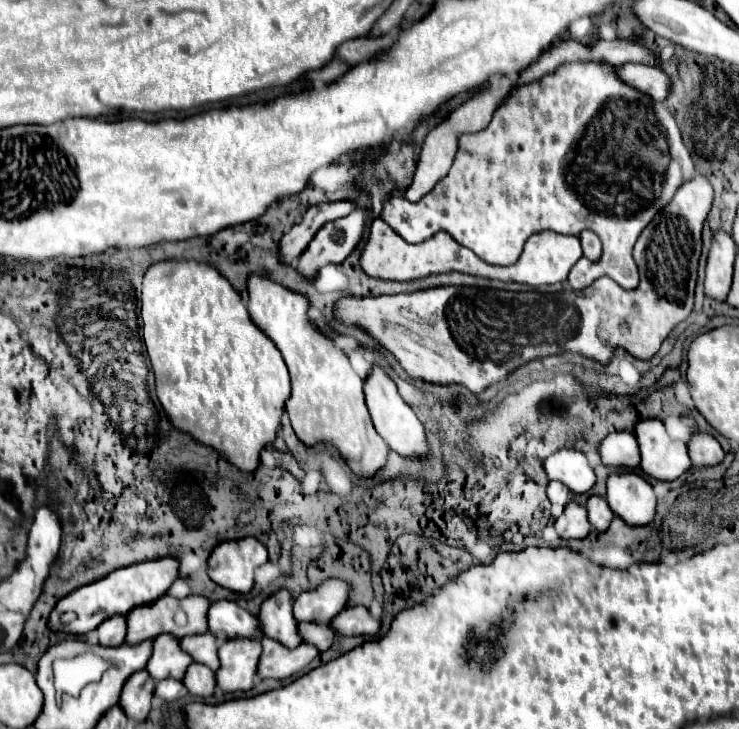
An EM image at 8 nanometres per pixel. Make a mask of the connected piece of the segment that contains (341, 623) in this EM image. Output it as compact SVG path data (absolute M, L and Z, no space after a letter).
M349 606L343 612L339 612L339 616L335 616L335 620L329 622L331 630L335 634L343 634L343 636L375 636L379 632L379 622L373 620L367 612L365 606Z

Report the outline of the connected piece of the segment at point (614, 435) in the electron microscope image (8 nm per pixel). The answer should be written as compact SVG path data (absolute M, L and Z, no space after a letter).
M611 432L601 440L597 452L603 466L609 466L609 468L639 466L639 448L631 432Z

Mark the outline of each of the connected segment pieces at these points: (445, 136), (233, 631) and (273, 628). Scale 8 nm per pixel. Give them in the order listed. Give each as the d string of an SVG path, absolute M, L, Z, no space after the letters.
M501 76L499 80L499 88L487 88L483 92L477 92L471 100L467 100L463 106L459 106L455 112L451 112L451 116L447 120L443 120L437 128L433 128L425 142L423 142L423 148L421 148L421 154L419 154L419 162L417 162L417 172L415 172L415 178L411 182L411 186L407 188L405 192L405 198L411 200L411 202L417 202L421 196L425 196L443 176L447 176L447 172L451 170L451 164L453 164L453 158L457 154L457 148L459 148L459 136L463 134L473 134L473 132L479 132L483 128L487 128L487 124L491 122L493 118L493 112L499 108L499 104L503 102L503 96L509 94L513 82L515 82L517 76Z
M233 600L211 602L207 612L207 624L211 634L221 642L235 636L253 638L255 634L259 634L257 618L251 616L241 606L237 606Z
M287 590L275 592L261 604L259 624L263 624L263 636L279 640L287 648L301 644L301 638L297 636L297 622L291 612L291 594Z

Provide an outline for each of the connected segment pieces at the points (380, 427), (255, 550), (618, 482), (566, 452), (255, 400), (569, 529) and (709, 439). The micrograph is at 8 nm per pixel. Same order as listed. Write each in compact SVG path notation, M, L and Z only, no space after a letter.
M373 364L367 378L363 380L363 390L365 390L365 400L367 400L369 414L373 418L373 424L375 424L375 430L379 432L379 436L393 450L397 450L403 456L425 456L427 454L427 442L425 442L423 424L419 422L419 418L415 416L411 406L401 398L399 390L397 390L397 384L383 370L383 366Z
M257 538L225 540L209 556L209 578L233 592L245 594L253 588L255 568L267 562L267 548Z
M611 474L607 480L607 502L631 526L649 524L655 514L653 488L637 474Z
M559 448L543 462L543 468L551 480L563 482L575 494L583 494L595 484L593 468L585 454L575 448Z
M193 258L155 262L143 276L141 318L147 356L155 372L157 398L171 418L171 424L219 450L239 470L253 472L259 464L261 448L271 444L277 436L281 410L289 398L291 386L281 352L269 336L263 336L263 332L255 328L239 292L211 264Z
M571 500L567 504L567 508L563 510L563 514L555 520L555 530L557 534L561 534L559 538L585 538L591 530L589 518L587 518L587 510L577 504L575 500Z
M701 430L691 434L687 450L689 450L693 464L699 464L699 466L713 466L723 460L721 444L711 434L701 432Z

